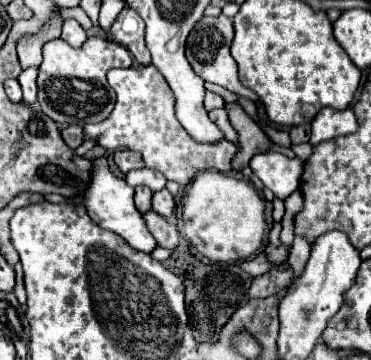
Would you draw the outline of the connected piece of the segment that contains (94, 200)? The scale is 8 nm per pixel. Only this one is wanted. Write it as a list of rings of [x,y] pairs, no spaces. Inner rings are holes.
[[[97,158],[93,160],[93,168],[91,168],[91,182],[87,186],[87,190],[81,194],[81,196],[73,196],[73,198],[63,198],[63,196],[55,196],[55,194],[49,194],[47,200],[49,202],[71,202],[75,206],[85,206],[89,218],[99,224],[101,228],[105,230],[111,230],[115,234],[119,234],[131,248],[135,250],[141,250],[141,252],[151,252],[157,244],[155,244],[155,238],[149,234],[147,226],[145,226],[145,220],[143,216],[135,210],[135,204],[133,204],[133,188],[119,176],[113,174],[113,170],[109,168],[109,162],[107,158]]]

